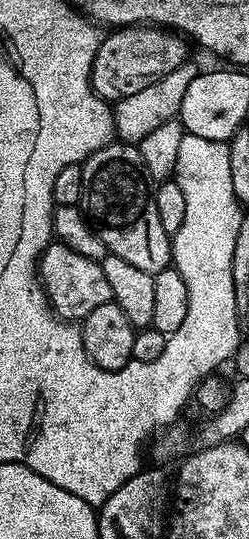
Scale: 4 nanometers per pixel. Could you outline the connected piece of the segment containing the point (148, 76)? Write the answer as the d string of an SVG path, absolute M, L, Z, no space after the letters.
M135 25L111 30L109 34L98 46L90 74L90 84L100 99L117 101L130 97L187 62L187 40L176 31L153 25Z

